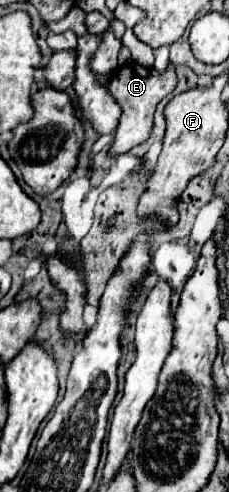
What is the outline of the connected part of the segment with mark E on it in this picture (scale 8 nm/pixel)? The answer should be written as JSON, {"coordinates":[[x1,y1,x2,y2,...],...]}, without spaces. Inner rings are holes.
{"coordinates":[[128,62,112,74,108,88,112,90,114,98,120,102,122,116,120,116,120,124,116,130,116,138,110,146,110,154,128,152,134,146,138,146,150,138,152,128,154,128,154,110,162,98,166,98,168,94,174,92,176,84,178,84,178,76,176,76,172,62,168,64,168,68,164,72,156,70,154,66,150,68,150,66,142,66,138,62]]}

